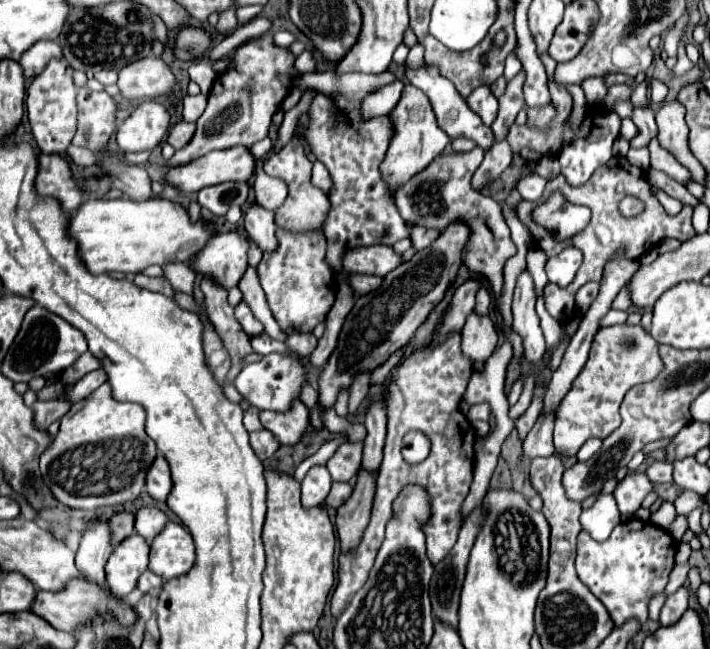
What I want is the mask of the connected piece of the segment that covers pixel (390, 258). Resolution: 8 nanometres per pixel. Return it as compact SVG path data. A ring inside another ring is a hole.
M386 245L354 247L342 255L342 269L348 273L368 273L384 277L396 265L400 265L400 255Z

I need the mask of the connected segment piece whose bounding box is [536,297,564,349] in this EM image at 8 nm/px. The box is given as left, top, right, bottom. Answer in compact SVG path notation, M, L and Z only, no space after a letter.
M540 297L538 303L536 303L536 311L538 311L538 317L540 317L540 321L542 321L542 331L544 331L546 347L552 349L552 347L560 341L560 337L562 337L564 333L564 327L552 316L546 315L546 309L544 309L544 301L542 301L542 297Z

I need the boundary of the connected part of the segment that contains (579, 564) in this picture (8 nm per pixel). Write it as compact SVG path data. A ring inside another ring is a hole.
M632 517L616 525L612 535L602 543L594 541L586 531L580 531L575 567L580 581L604 603L614 625L622 627L630 619L638 623L648 621L648 603L664 591L674 569L674 555L676 543L668 531Z

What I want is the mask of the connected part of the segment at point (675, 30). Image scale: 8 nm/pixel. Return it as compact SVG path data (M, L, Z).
M686 11L686 13L684 13L684 17L676 23L676 27L670 28L665 35L664 50L668 56L677 56L678 45L686 26L686 19L688 19L688 11Z

